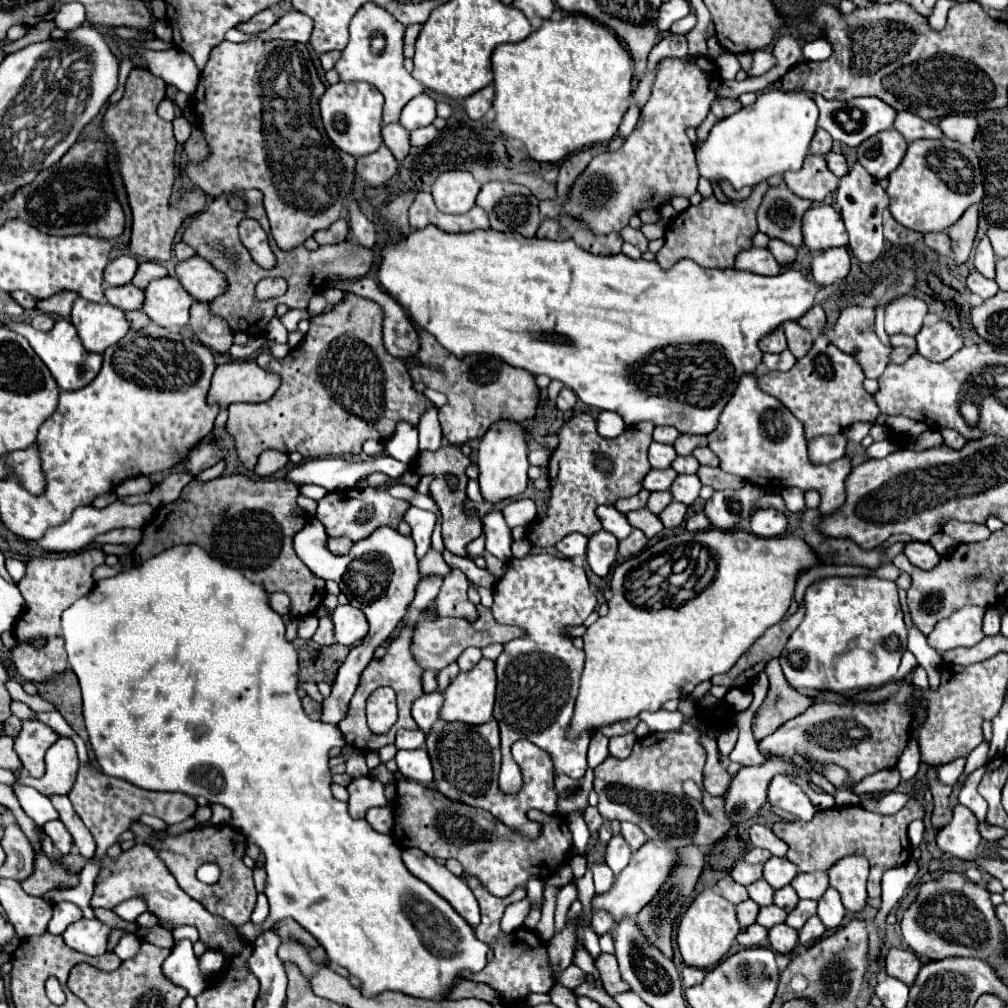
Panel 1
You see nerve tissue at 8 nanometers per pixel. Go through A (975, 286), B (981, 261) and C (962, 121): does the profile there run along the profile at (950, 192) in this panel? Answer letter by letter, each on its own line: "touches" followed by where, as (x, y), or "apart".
A: apart
B: apart
C: touches (956, 140)

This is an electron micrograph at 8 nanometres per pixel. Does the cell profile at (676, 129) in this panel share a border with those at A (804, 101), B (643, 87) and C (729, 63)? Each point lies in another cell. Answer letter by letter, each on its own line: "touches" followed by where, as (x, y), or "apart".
A: touches (694, 160)
B: touches (652, 85)
C: touches (717, 70)

